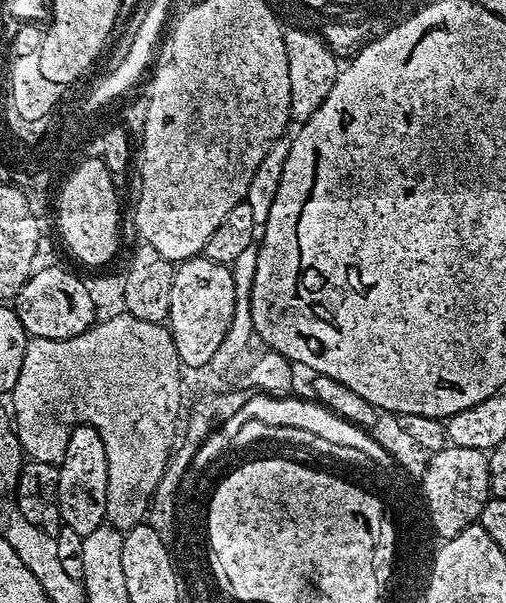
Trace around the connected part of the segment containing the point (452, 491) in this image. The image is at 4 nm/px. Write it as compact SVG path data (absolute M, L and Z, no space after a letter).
M445 444L444 449L429 456L428 465L425 467L425 487L428 494L427 500L431 501L432 516L435 518L437 529L440 533L458 535L466 526L479 522L482 507L490 499L488 453L482 449Z

